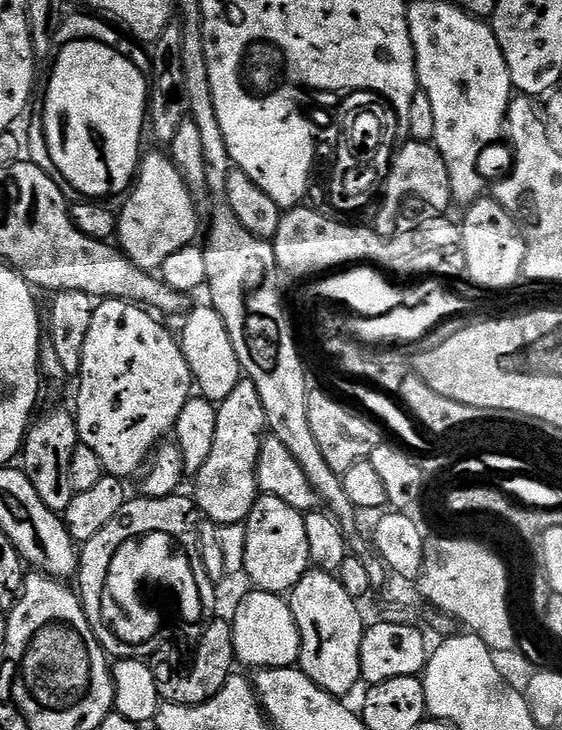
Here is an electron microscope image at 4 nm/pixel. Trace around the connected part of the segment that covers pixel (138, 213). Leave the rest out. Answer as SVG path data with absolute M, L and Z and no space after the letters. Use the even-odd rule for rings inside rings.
M152 152L141 159L134 187L126 199L124 209L118 212L118 244L124 255L140 268L158 270L174 250L182 250L195 241L192 239L196 236L198 204L167 155Z

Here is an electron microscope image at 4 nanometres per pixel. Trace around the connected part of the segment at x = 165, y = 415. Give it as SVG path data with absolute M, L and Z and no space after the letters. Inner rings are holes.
M101 299L94 310L94 318L90 318L90 334L86 334L86 346L82 346L82 366L78 373L80 389L76 392L76 408L74 407L76 425L80 435L80 443L90 446L90 450L94 450L94 454L98 454L98 459L102 461L105 473L110 476L129 478L128 476L134 475L141 467L140 472L149 463L157 445L167 437L164 435L167 432L169 435L175 429L178 414L182 414L182 406L186 406L186 402L194 392L192 371L186 362L183 350L180 349L179 339L175 335L171 336L155 318L157 319L151 311L145 310L139 304L131 304L129 300Z

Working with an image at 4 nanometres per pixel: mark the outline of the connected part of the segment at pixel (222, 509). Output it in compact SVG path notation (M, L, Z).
M241 378L233 392L219 404L216 413L218 430L214 430L214 447L210 449L210 458L206 458L206 466L194 476L196 507L213 520L209 520L213 525L244 524L258 499L256 467L268 426L266 410L254 382Z

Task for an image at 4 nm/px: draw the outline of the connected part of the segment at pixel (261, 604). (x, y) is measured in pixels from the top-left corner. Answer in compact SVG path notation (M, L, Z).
M274 592L249 593L230 616L237 661L249 664L252 670L293 667L300 658L300 635L287 599Z

